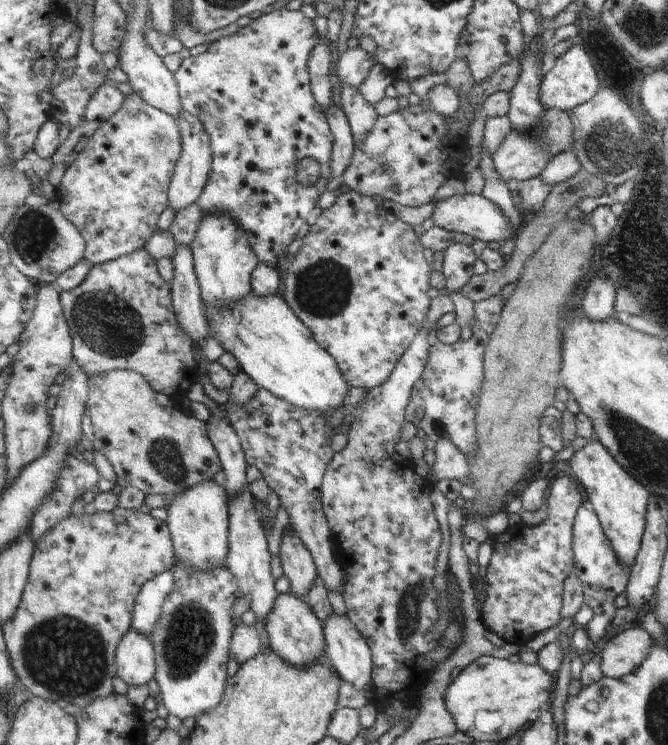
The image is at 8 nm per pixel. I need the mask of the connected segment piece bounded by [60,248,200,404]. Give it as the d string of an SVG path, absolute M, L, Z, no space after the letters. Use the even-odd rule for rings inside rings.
M145 248L120 259L91 265L87 280L72 291L60 290L60 301L74 342L74 358L90 378L113 369L131 369L141 373L156 390L179 404L199 380L199 365L193 339L184 331L172 299L172 285L157 272L157 260Z

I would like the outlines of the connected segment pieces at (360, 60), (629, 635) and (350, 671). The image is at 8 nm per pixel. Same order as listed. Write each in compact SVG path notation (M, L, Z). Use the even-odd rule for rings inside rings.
M357 45L347 49L340 57L337 65L337 76L340 82L358 86L367 80L368 74L377 60L365 48Z
M640 625L605 640L596 654L602 676L618 679L633 672L633 668L645 658L652 640Z
M336 613L324 620L324 633L327 643L326 654L331 660L333 668L340 674L342 680L350 682L355 689L364 692L365 686L371 684L375 666L372 648L369 646L368 640L365 640L364 634L347 614Z

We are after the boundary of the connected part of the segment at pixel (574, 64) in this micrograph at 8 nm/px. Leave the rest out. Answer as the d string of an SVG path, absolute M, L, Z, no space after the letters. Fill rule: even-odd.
M571 45L563 54L555 57L553 67L545 72L544 80L540 84L540 101L546 109L570 111L573 107L587 102L596 94L597 76L595 70L581 50L579 45Z

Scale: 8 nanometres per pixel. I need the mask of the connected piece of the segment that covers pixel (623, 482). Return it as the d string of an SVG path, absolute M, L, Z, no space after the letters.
M596 439L581 441L568 460L571 472L580 481L588 495L593 512L600 517L600 527L610 542L617 560L629 568L639 550L645 522L648 490L642 487L620 464L607 452Z

